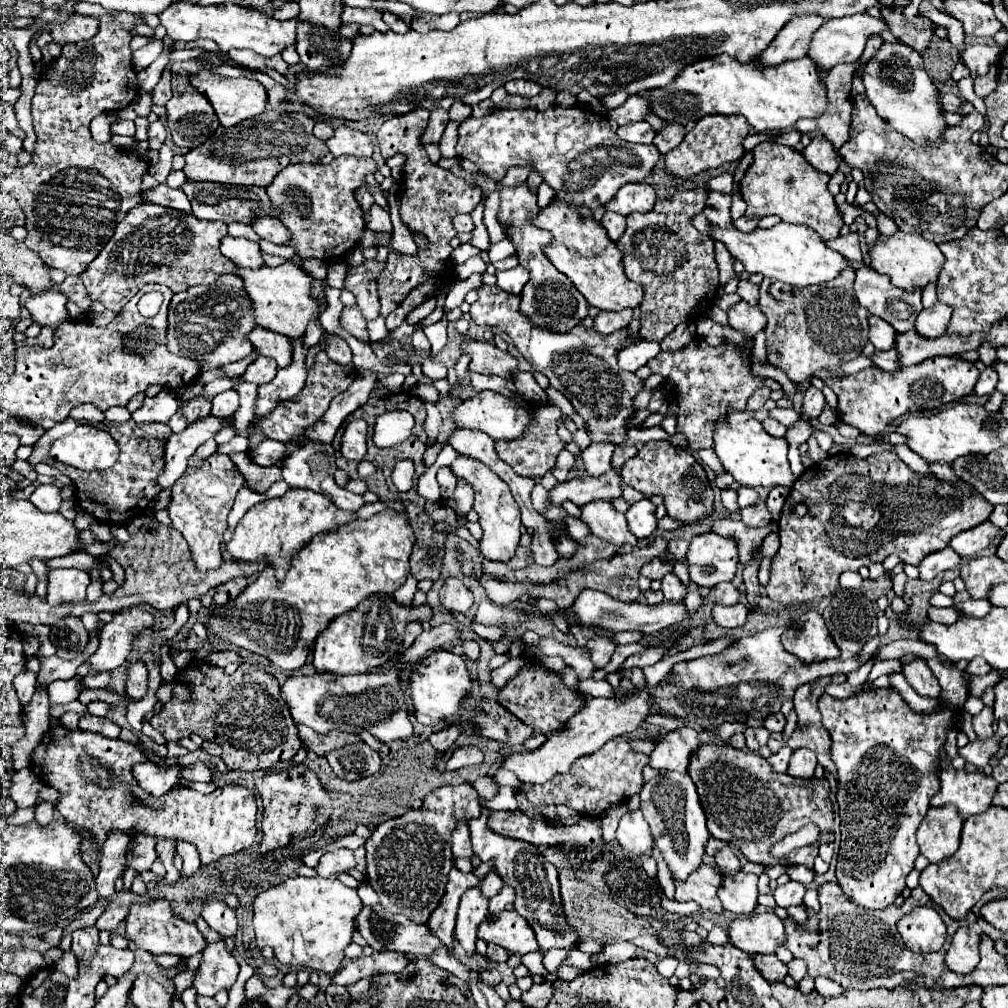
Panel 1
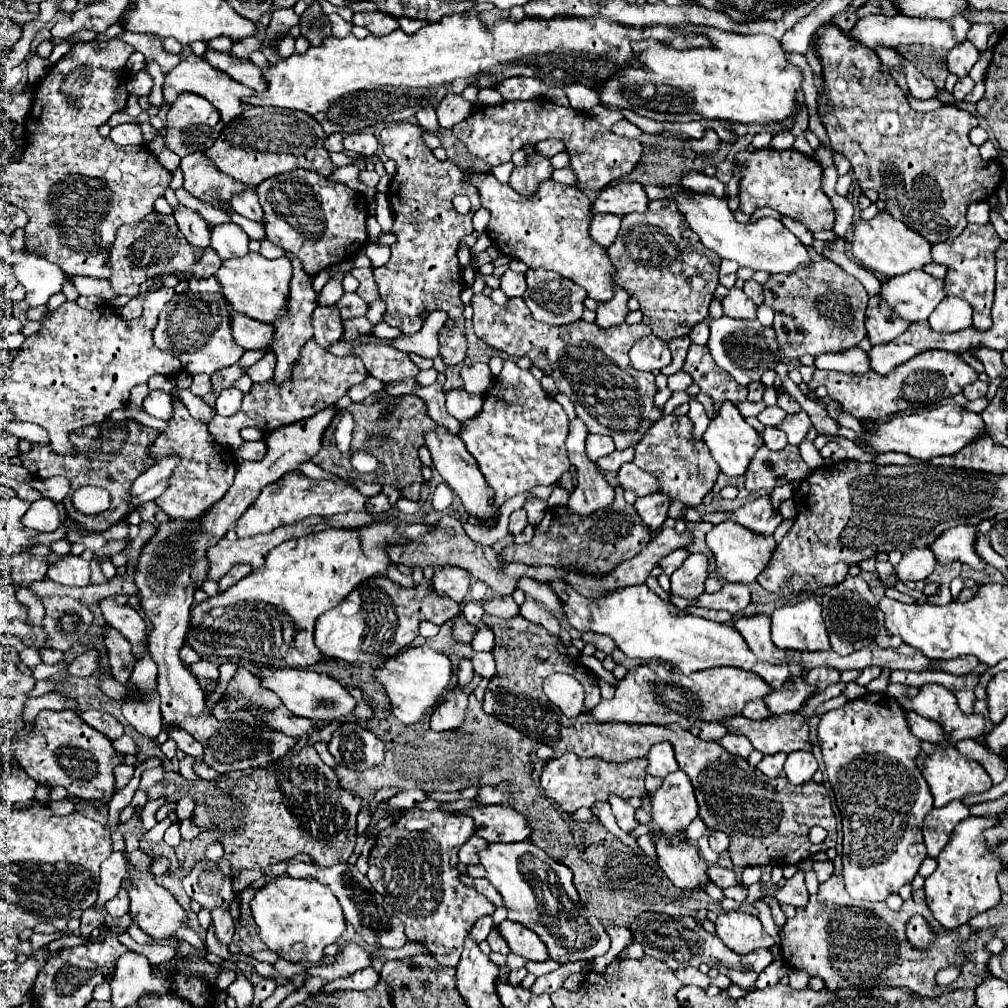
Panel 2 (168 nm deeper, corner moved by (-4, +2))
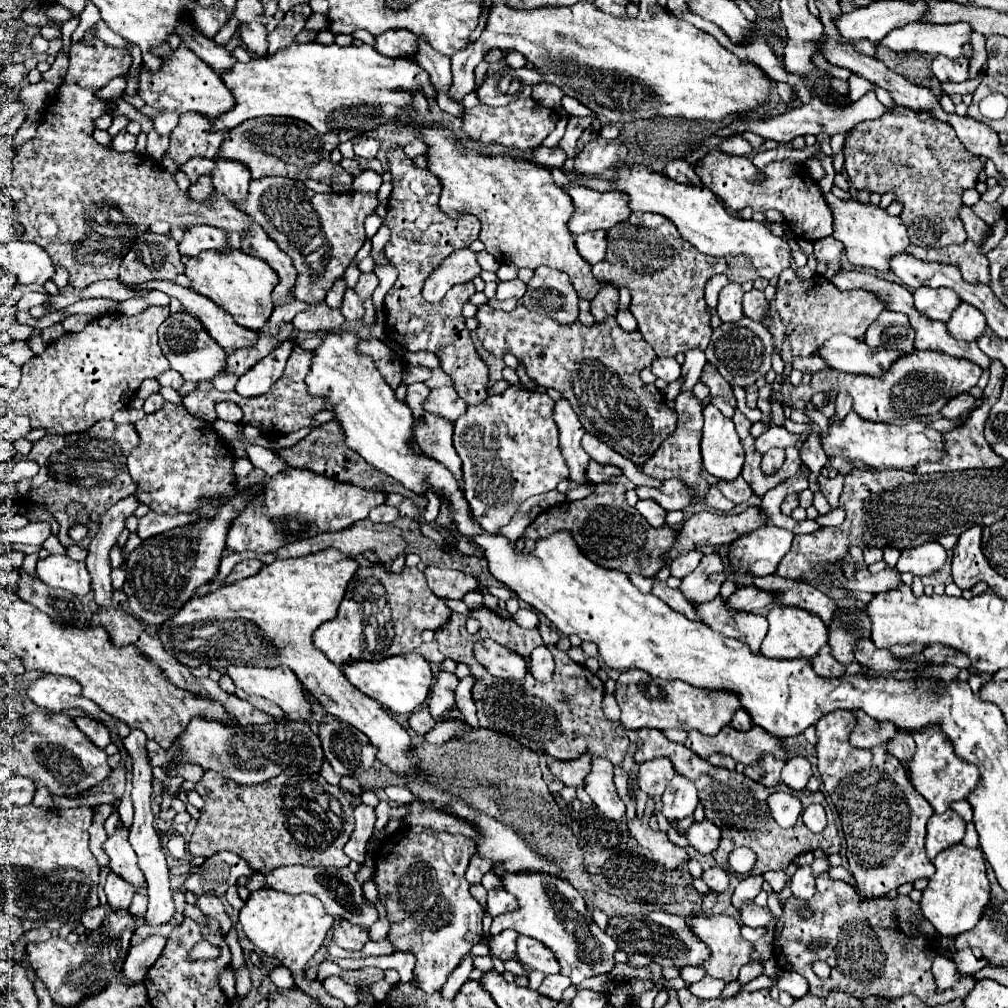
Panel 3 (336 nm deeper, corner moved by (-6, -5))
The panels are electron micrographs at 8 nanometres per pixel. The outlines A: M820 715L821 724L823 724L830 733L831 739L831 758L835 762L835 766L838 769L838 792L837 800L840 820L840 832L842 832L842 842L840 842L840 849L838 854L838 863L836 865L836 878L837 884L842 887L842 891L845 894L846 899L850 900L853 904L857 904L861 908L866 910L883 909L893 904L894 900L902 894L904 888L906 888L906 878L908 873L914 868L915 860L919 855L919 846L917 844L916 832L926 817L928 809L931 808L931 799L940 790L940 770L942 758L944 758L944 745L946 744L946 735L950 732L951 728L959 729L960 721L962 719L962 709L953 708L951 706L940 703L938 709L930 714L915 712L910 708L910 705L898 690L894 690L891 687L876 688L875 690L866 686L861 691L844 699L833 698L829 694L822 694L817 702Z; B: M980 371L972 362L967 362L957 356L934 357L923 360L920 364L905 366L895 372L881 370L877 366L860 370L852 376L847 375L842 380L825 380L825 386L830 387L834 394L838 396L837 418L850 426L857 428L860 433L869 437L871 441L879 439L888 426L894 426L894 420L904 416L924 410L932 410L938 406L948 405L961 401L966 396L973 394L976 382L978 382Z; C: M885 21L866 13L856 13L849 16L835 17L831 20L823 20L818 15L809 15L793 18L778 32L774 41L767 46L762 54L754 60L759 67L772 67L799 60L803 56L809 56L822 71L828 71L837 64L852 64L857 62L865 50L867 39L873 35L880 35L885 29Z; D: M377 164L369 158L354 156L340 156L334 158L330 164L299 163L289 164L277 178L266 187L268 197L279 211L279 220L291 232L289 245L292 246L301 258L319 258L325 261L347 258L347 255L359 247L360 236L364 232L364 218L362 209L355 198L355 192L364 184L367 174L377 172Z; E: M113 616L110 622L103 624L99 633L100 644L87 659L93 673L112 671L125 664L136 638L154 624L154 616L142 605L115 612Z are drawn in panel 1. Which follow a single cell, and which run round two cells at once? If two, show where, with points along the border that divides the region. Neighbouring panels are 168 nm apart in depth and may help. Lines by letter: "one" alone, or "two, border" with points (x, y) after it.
A: one
B: one
C: two, border (825, 21), (812, 34), (807, 54)
D: one
E: one

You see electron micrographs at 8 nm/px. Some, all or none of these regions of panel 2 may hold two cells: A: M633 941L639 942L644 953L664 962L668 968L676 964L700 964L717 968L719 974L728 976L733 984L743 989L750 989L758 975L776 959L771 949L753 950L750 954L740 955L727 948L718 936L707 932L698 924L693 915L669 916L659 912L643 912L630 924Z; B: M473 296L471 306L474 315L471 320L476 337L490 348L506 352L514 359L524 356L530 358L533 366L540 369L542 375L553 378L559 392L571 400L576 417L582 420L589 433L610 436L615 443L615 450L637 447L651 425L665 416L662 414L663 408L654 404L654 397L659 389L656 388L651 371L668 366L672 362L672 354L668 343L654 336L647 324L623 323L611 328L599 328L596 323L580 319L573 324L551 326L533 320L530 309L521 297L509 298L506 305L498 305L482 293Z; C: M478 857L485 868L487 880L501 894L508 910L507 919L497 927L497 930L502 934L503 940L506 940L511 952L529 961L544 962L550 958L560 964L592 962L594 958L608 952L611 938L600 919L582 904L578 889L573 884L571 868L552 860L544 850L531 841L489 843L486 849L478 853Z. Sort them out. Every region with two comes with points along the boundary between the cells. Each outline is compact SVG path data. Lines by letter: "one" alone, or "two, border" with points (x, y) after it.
A: one
B: two, border (651, 333), (642, 336), (628, 350), (631, 365), (638, 370), (646, 370), (650, 373)
C: two, border (506, 919), (521, 923), (532, 930), (541, 940), (550, 957)

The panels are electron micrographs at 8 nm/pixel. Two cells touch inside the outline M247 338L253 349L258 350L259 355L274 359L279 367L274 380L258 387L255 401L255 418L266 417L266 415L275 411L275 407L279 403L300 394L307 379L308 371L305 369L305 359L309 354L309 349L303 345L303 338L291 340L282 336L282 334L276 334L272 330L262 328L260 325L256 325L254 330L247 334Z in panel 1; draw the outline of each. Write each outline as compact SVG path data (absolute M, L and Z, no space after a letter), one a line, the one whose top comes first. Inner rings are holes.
M256 325L254 330L247 334L253 349L258 350L259 355L272 358L279 368L286 368L293 359L293 345L291 339L282 334L276 334L272 330Z
M303 338L291 340L293 359L286 368L279 368L274 380L258 387L255 401L255 418L266 417L275 411L279 403L300 394L305 386L307 373L305 359L309 349L303 345Z

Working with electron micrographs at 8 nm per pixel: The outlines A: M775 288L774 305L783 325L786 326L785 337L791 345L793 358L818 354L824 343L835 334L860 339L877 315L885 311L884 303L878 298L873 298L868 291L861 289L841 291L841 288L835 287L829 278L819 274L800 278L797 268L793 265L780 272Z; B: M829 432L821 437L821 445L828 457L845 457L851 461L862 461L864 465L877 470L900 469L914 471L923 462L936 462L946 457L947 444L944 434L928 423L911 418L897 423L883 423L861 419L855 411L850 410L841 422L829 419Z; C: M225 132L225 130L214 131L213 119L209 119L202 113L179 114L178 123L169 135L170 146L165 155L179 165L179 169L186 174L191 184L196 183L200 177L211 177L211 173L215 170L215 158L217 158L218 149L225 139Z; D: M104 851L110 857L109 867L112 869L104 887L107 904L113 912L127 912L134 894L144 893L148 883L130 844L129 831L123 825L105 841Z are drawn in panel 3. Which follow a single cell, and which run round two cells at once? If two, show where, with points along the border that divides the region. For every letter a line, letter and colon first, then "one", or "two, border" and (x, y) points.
A: one
B: one
C: two, border (214, 159), (196, 156), (189, 158), (179, 166)
D: two, border (112, 873), (127, 882), (135, 893)

